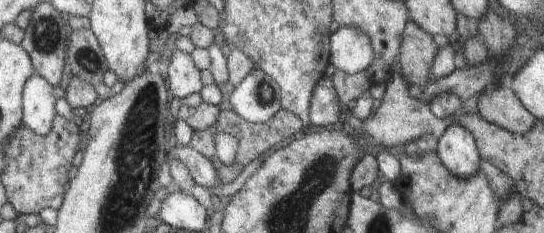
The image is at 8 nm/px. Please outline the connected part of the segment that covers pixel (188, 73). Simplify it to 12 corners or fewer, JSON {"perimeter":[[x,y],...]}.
{"perimeter":[[173,52],[167,69],[171,98],[199,93],[199,68],[189,54]]}

